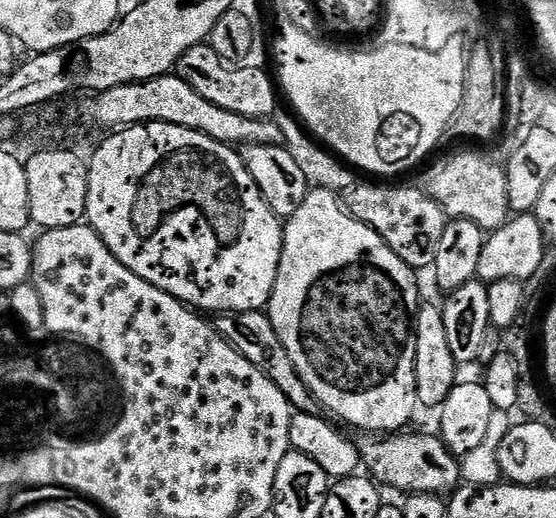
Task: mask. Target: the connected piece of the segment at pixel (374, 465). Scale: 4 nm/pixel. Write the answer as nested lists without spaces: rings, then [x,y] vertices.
[[[402,430],[396,434],[358,435],[355,447],[361,454],[362,465],[366,469],[369,467],[368,475],[386,489],[398,488],[401,494],[426,492],[435,496],[452,493],[462,483],[458,457],[447,450],[440,435],[416,436],[409,431]]]

